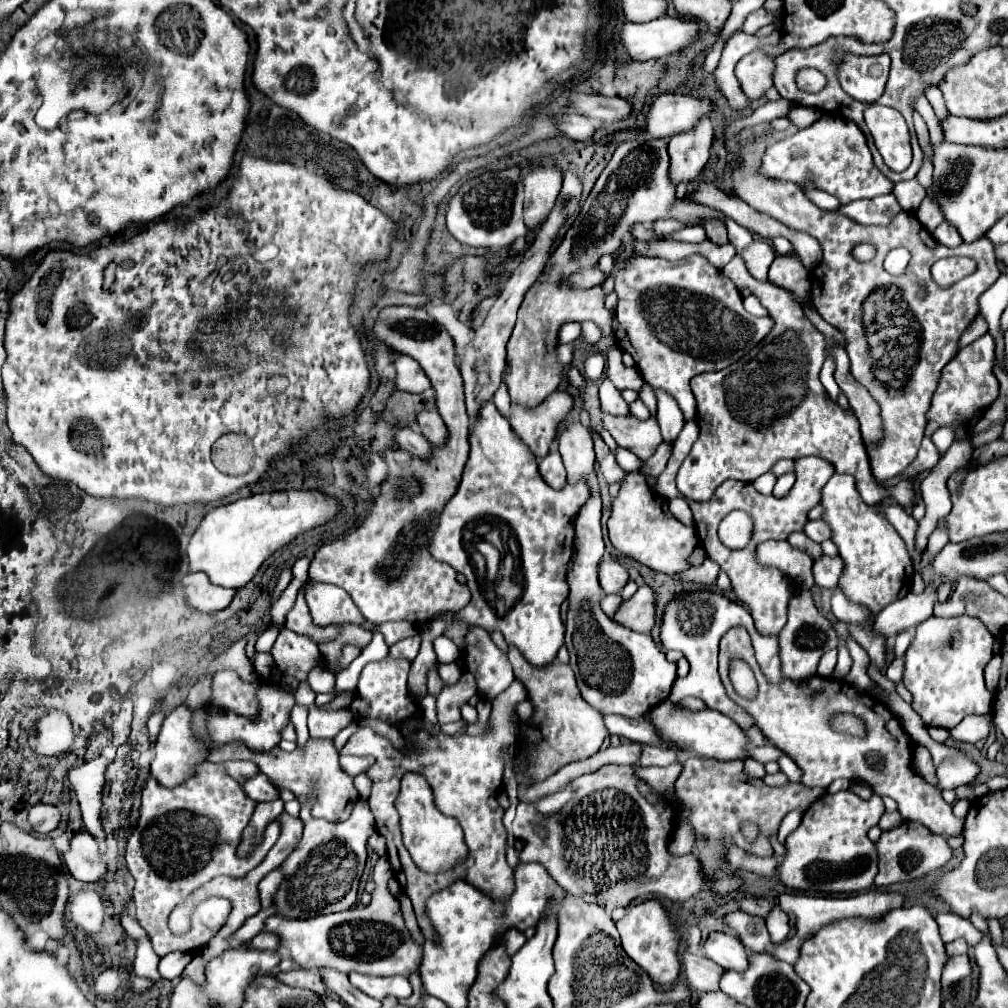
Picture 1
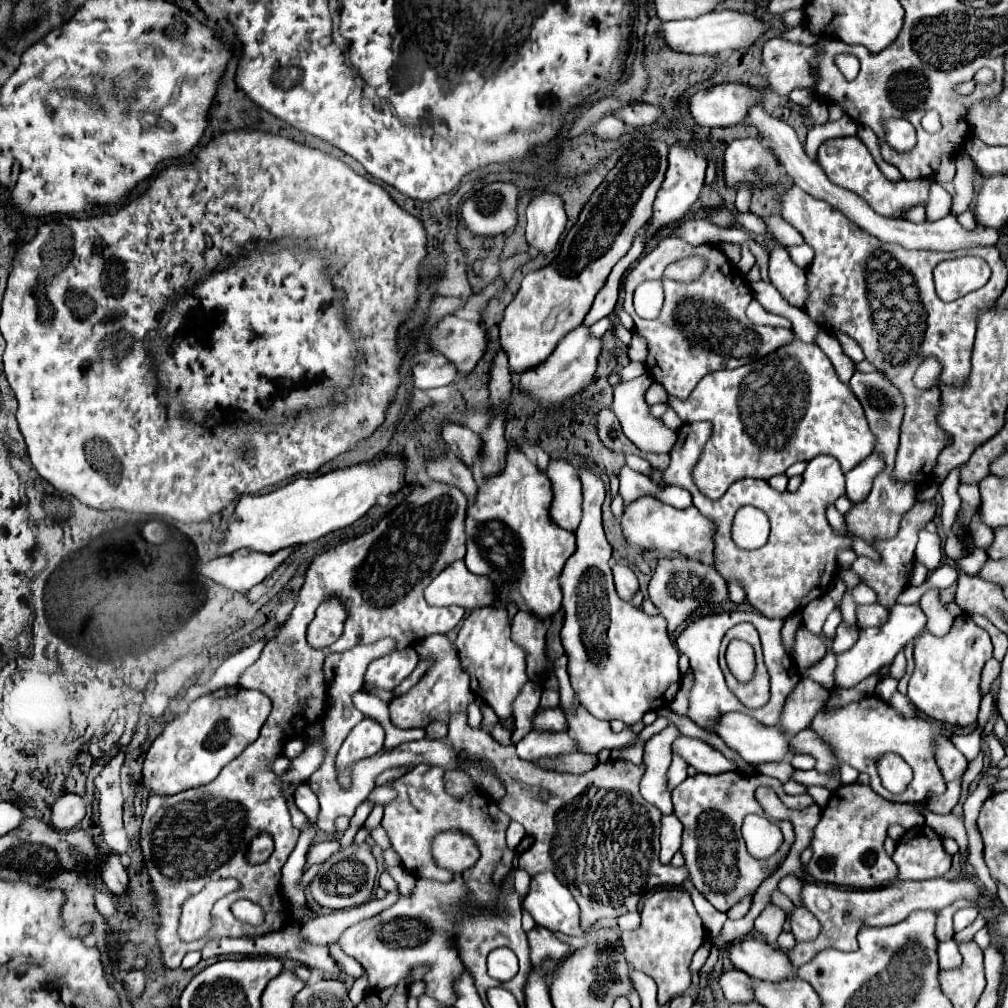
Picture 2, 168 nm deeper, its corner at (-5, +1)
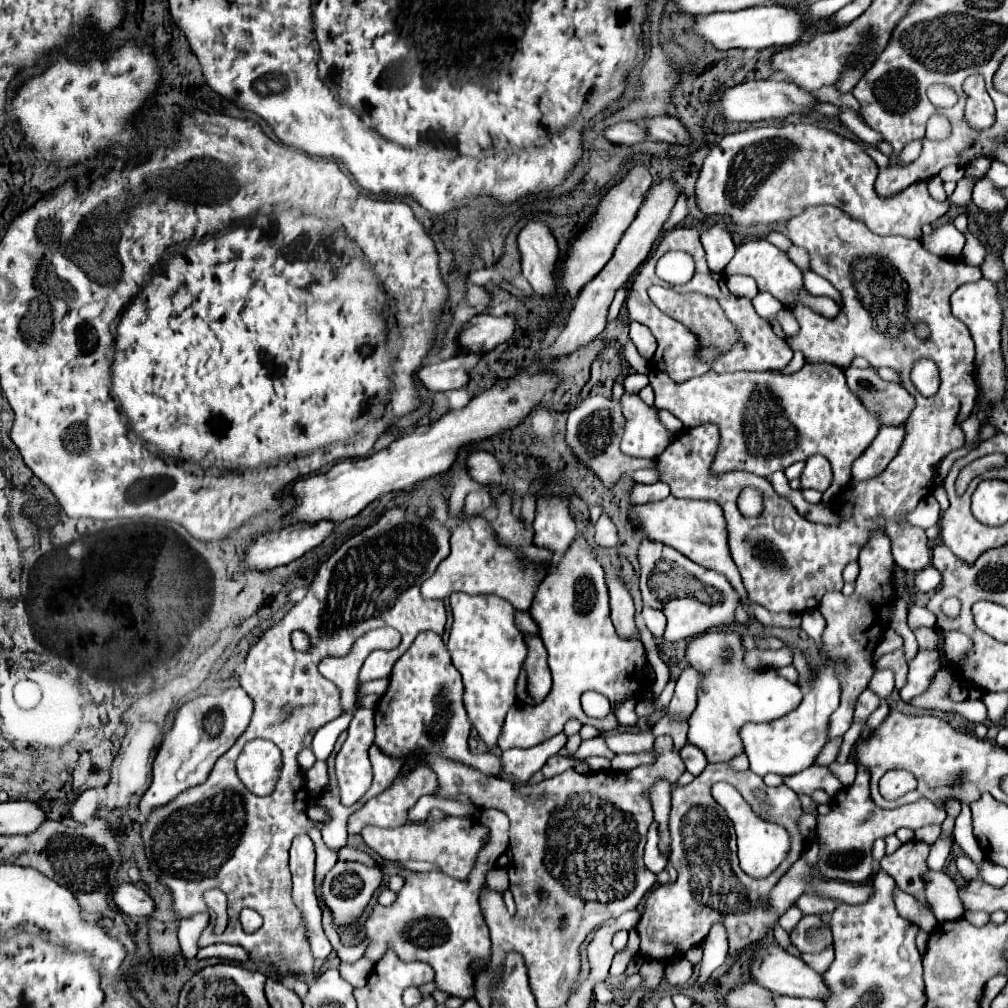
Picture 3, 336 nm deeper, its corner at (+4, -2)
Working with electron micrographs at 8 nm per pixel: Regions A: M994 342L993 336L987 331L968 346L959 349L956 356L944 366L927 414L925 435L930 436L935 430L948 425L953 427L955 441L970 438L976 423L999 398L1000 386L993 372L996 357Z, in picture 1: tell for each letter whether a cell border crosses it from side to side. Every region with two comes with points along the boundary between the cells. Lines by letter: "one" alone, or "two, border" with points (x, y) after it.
A: one

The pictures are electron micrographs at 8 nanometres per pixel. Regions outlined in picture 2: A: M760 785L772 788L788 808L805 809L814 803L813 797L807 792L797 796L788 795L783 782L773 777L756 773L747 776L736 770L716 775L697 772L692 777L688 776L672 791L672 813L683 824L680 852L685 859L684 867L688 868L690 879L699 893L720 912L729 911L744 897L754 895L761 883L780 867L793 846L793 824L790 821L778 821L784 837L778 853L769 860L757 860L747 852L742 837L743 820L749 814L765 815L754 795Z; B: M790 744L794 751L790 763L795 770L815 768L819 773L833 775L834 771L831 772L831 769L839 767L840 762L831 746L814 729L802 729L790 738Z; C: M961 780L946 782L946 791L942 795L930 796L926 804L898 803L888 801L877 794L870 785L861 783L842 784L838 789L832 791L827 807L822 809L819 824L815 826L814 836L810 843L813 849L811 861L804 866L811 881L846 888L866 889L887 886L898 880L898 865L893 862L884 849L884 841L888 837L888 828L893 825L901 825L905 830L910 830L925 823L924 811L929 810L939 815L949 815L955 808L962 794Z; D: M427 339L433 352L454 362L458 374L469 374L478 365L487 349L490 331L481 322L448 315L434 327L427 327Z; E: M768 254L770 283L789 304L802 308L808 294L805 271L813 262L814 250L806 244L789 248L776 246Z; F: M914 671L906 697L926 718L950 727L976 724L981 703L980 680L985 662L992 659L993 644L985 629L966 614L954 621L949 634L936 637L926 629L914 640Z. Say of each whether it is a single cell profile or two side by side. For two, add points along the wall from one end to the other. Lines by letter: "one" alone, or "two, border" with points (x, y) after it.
A: one
B: two, border (794, 754), (810, 754), (815, 760), (815, 767)
C: one
D: one
E: two, border (788, 248), (791, 259), (805, 270)
F: one

